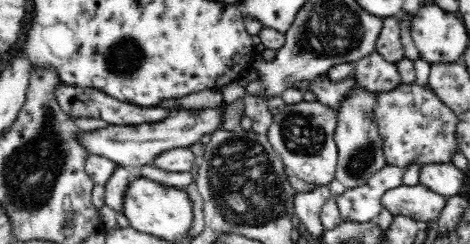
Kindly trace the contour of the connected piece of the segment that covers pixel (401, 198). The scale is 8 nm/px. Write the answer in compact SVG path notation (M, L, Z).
M418 183L414 186L405 184L388 189L382 197L382 207L396 215L408 216L423 226L429 221L437 221L440 211L446 207L447 197Z

